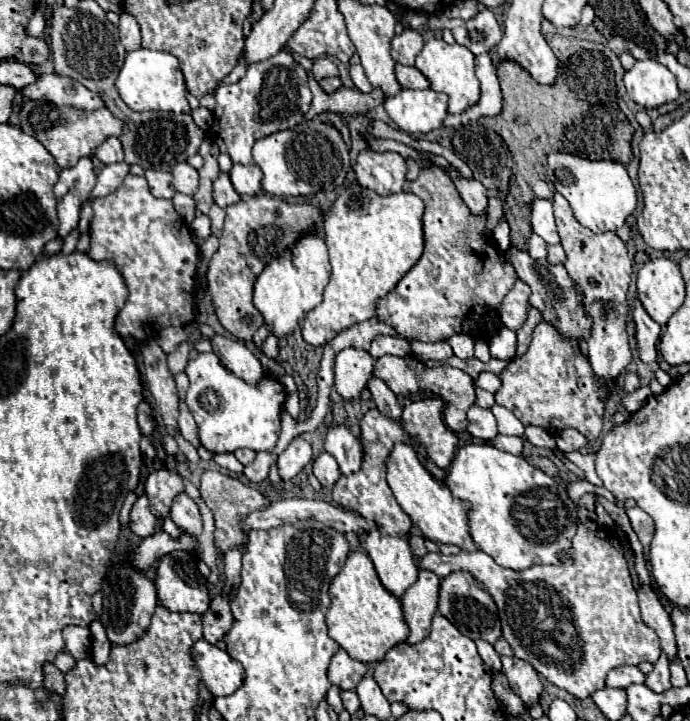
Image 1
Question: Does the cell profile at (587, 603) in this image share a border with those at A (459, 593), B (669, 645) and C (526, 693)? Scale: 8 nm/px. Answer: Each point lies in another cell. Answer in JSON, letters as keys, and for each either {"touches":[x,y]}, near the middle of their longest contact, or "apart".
{"A":{"touches":[485,589]},"B":{"touches":[645,623]},"C":{"touches":[531,667]}}

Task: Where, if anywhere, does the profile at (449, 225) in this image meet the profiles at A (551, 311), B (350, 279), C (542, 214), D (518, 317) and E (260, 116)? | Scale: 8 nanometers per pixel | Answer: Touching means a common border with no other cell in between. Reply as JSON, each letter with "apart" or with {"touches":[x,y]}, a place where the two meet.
{"A":{"touches":[514,268]},"B":{"touches":[421,254]},"C":"apart","D":{"touches":[505,296]},"E":"apart"}

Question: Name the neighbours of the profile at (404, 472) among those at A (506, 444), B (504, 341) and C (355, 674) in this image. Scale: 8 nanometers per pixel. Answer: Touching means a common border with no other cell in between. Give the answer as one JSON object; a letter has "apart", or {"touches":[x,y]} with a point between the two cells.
{"A":"apart","B":"apart","C":"apart"}

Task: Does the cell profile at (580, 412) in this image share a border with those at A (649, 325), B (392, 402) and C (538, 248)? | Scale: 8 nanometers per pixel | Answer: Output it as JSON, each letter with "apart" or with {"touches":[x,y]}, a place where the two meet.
{"A":"apart","B":"apart","C":"apart"}

